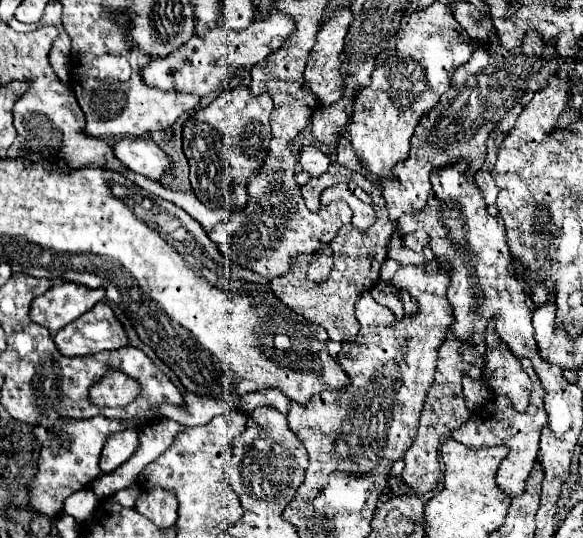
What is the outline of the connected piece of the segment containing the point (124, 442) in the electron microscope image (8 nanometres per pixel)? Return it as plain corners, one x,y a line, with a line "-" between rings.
126,429
112,433
101,452
100,469
104,473
111,473
120,467
124,461
132,457
132,453
138,449
138,431
136,429

